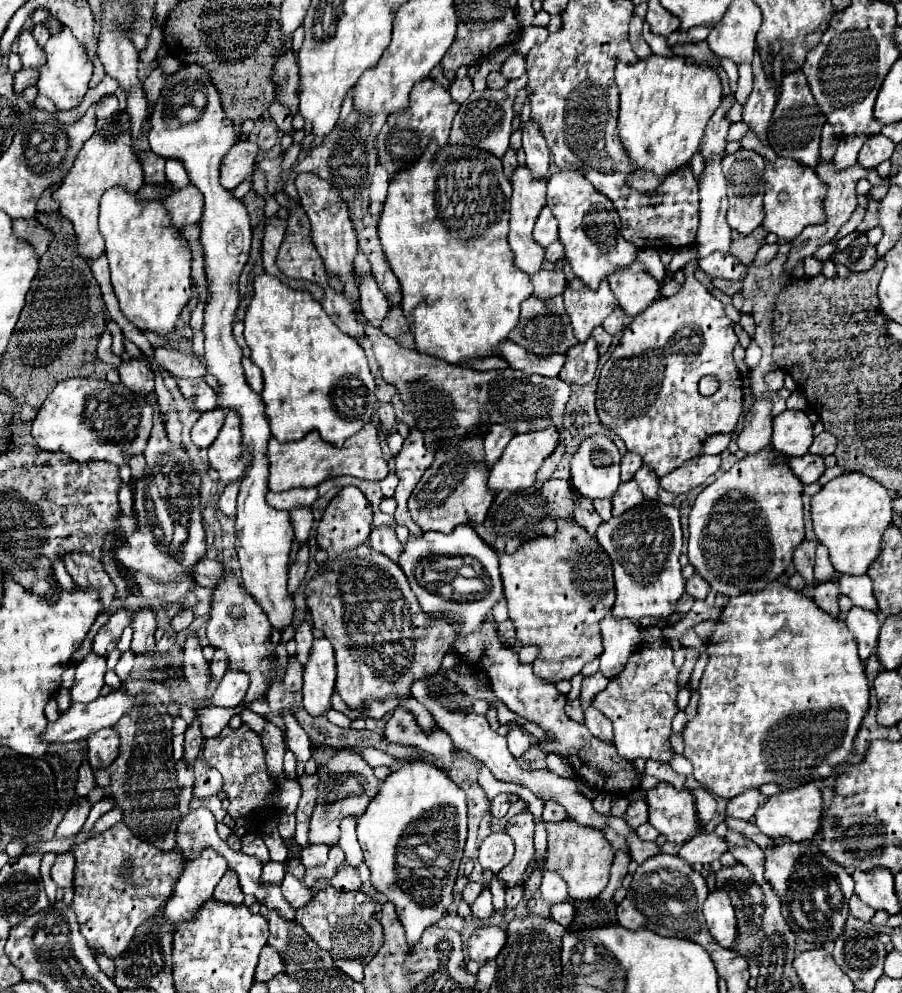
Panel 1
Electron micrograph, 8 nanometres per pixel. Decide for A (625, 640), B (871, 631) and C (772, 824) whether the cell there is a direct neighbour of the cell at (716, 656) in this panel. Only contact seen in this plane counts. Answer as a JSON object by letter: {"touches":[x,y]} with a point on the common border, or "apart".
{"A":"apart","B":{"touches":[853,637]},"C":{"touches":[800,786]}}

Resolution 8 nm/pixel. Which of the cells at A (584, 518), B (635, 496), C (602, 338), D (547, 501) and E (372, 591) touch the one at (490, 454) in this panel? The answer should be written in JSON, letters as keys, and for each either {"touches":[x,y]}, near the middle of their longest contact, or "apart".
{"A":"apart","B":"apart","C":"apart","D":"apart","E":"apart"}

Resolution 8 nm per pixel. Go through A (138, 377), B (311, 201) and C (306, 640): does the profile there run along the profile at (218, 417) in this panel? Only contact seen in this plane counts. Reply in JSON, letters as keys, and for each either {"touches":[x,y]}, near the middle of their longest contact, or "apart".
{"A":"apart","B":"apart","C":"apart"}

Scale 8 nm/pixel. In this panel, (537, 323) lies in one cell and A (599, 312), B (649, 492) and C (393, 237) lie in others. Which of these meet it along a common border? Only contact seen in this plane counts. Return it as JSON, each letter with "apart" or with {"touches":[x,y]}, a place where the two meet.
{"A":{"touches":[569,319]},"B":"apart","C":{"touches":[518,317]}}

